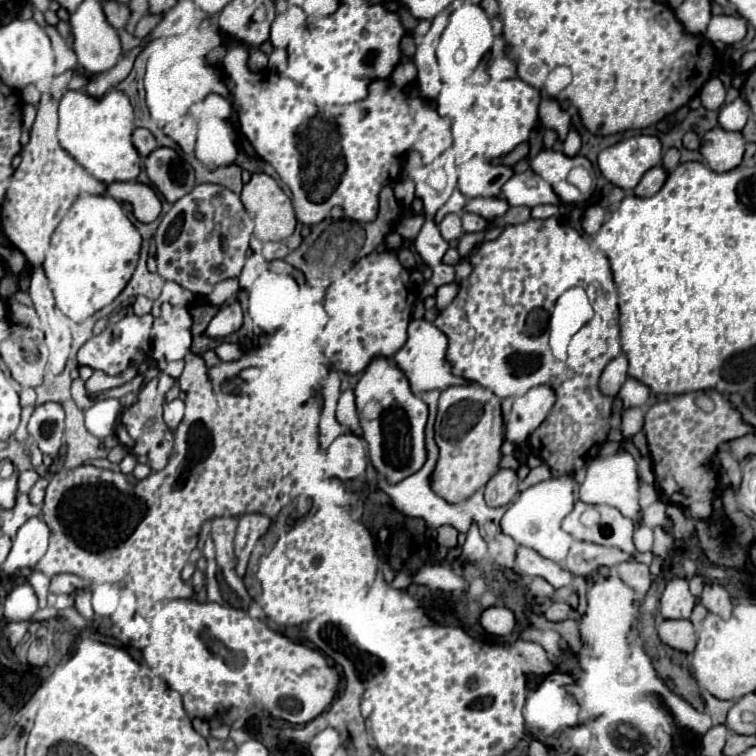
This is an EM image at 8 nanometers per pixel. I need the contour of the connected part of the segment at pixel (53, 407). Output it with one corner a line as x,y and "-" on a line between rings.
45,402
35,406
27,432
39,444
43,454
57,454
65,430
65,410
57,402

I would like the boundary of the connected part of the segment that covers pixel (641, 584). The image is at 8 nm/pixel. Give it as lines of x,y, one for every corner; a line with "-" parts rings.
621,562
621,564
617,564
617,572
639,596
645,596
647,590
651,588
651,572
649,572
647,564

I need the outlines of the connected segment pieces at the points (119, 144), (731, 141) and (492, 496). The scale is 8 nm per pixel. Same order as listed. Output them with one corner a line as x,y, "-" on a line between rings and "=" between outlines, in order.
69,90
59,102
59,144
97,180
131,182
141,172
141,156
131,142
133,106
119,90
109,90
103,100
93,100
85,92
=
721,126
709,130
701,138
701,148
707,166
715,172
729,172
743,162
745,140
741,132
727,132
=
497,470
485,486
485,502
489,506
505,506
519,492
521,492
521,488
519,488
517,472
515,470

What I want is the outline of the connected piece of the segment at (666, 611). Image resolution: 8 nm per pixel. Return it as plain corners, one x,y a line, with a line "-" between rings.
681,578
671,580
661,596
661,618
663,620
689,618
693,608
695,608
695,598
689,592
687,580

